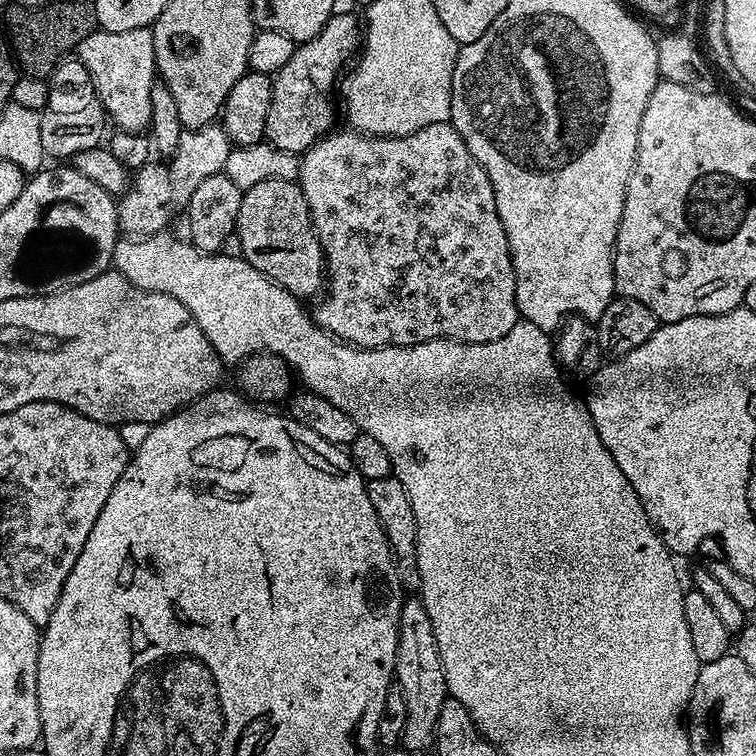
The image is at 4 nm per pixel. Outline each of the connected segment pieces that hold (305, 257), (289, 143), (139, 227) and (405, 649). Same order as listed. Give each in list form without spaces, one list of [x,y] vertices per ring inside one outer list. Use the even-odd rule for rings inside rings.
[[[266,178],[257,182],[255,186],[247,186],[243,189],[241,206],[238,211],[235,234],[242,240],[242,257],[250,262],[262,274],[266,274],[274,282],[278,282],[297,298],[321,295],[326,284],[326,261],[324,251],[319,238],[312,225],[312,215],[306,204],[306,198],[302,194],[299,183],[296,180],[283,180],[282,178]]]
[[[337,11],[322,26],[322,30],[314,38],[310,38],[304,44],[294,50],[294,58],[282,66],[272,76],[272,97],[270,98],[270,114],[266,114],[266,130],[264,140],[272,143],[277,153],[280,154],[303,154],[316,143],[322,136],[329,135],[333,131],[332,123],[338,116],[338,108],[332,105],[332,87],[337,87],[341,79],[340,67],[347,65],[353,59],[354,53],[362,44],[362,24],[355,20],[348,12]]]
[[[219,123],[185,130],[178,142],[178,150],[167,162],[149,162],[143,168],[135,169],[128,189],[119,197],[116,206],[119,231],[132,238],[165,231],[168,223],[187,209],[194,190],[210,175],[223,173],[226,158],[233,151],[234,145]]]
[[[418,598],[405,599],[400,605],[394,680],[406,698],[406,726],[400,735],[400,744],[413,754],[420,754],[423,748],[433,747],[438,714],[442,714],[442,706],[449,694],[438,642],[434,642],[434,626],[430,626],[430,614],[426,614],[426,606],[422,606]]]

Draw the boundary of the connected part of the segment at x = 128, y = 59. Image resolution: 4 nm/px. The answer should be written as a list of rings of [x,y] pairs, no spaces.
[[[151,27],[138,30],[118,30],[91,32],[78,49],[78,58],[86,66],[90,78],[96,87],[98,98],[102,102],[107,119],[116,123],[121,132],[143,133],[150,125],[150,90],[158,82],[156,55],[154,54],[154,38]]]

